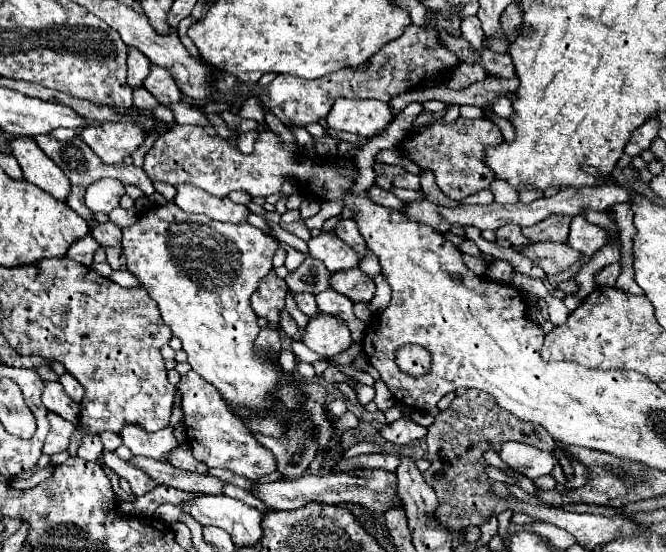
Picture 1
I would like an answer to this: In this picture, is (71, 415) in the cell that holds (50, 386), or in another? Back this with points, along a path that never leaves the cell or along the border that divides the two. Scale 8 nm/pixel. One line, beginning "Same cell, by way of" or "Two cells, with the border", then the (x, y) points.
Same cell, by way of (57, 402)

